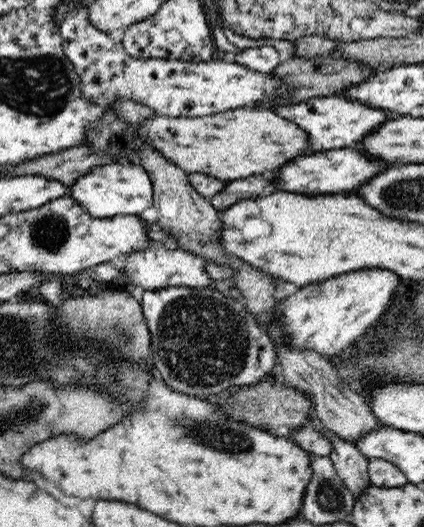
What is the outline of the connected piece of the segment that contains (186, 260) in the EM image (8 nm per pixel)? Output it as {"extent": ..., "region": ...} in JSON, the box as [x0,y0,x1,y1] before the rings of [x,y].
{"extent":[124,240,215,290],"region":[[[169,240],[165,244],[152,241],[149,248],[144,251],[130,253],[125,264],[124,274],[128,280],[129,287],[137,284],[144,290],[157,290],[160,288],[185,286],[198,289],[211,289],[215,278],[211,278],[206,271],[206,258],[201,258],[196,254],[183,251],[175,246],[175,241]]]}

